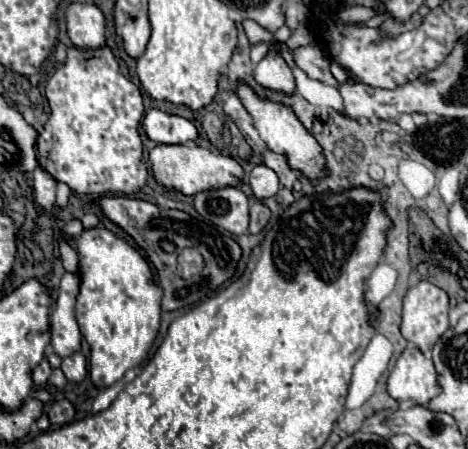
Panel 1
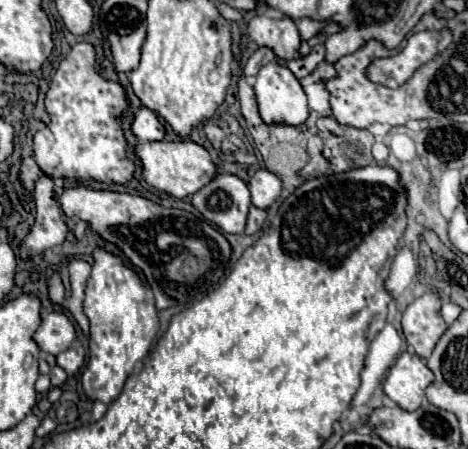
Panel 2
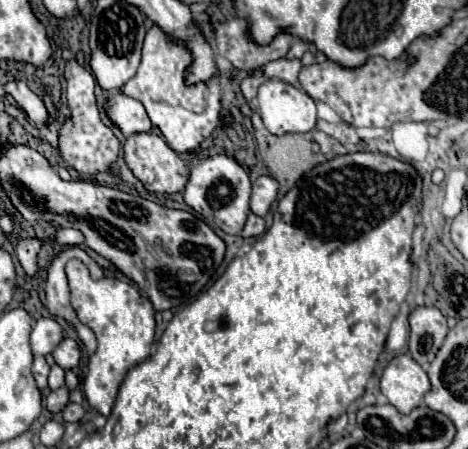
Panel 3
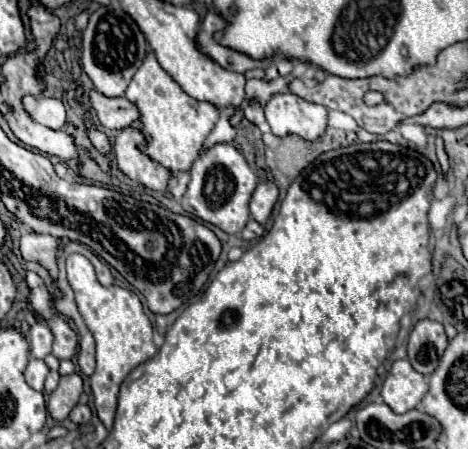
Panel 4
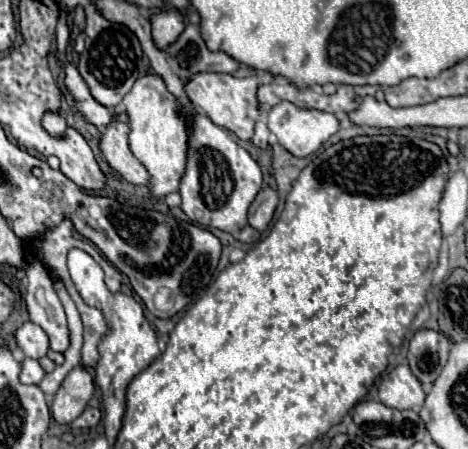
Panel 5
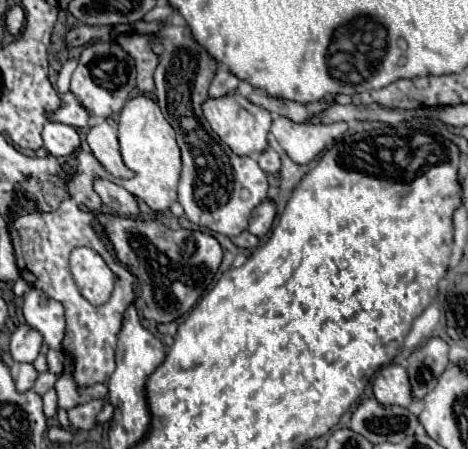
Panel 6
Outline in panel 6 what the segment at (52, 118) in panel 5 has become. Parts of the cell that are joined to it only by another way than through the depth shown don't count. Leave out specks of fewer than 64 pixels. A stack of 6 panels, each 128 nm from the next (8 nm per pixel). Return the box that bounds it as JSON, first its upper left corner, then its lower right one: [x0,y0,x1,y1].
[44,122,80,156]

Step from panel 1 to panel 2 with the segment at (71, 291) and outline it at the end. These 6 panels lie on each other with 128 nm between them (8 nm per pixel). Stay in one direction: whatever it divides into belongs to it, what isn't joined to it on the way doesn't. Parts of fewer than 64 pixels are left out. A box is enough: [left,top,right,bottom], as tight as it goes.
[34,312,76,356]

